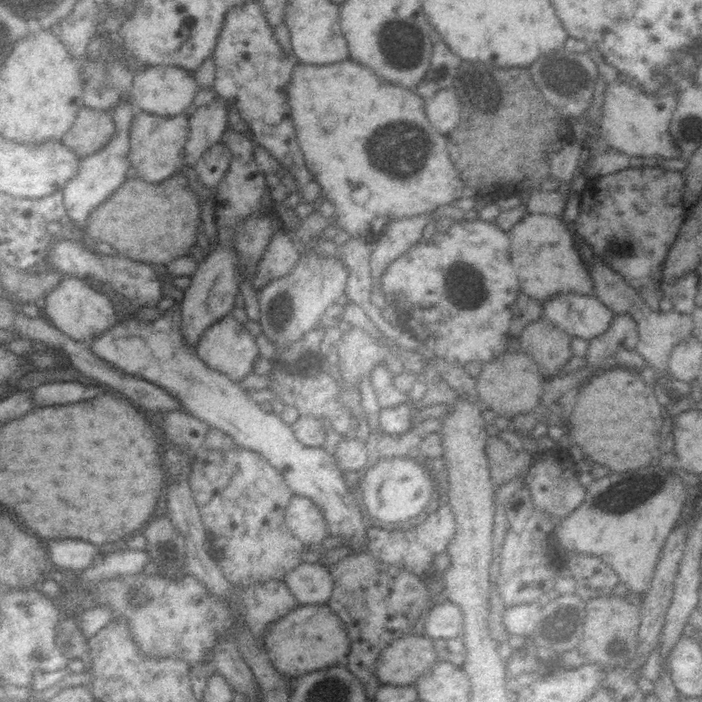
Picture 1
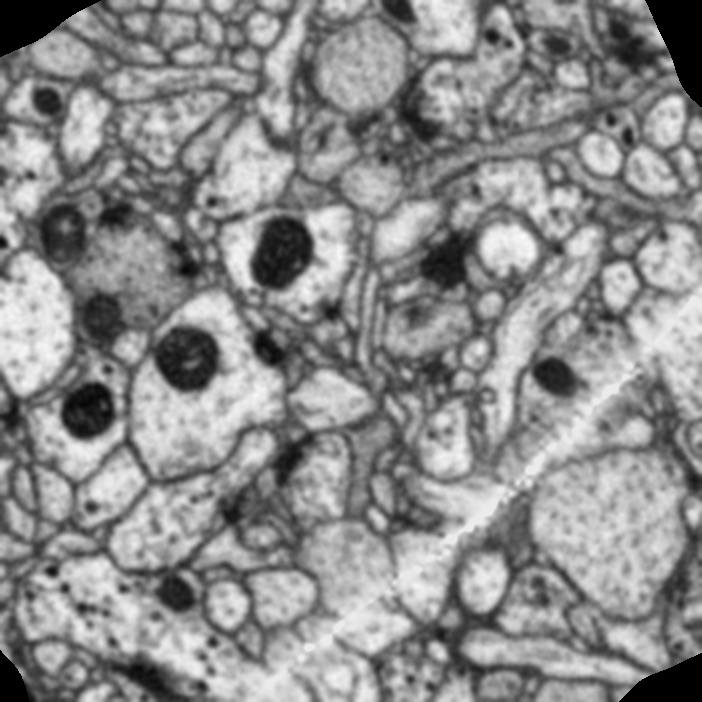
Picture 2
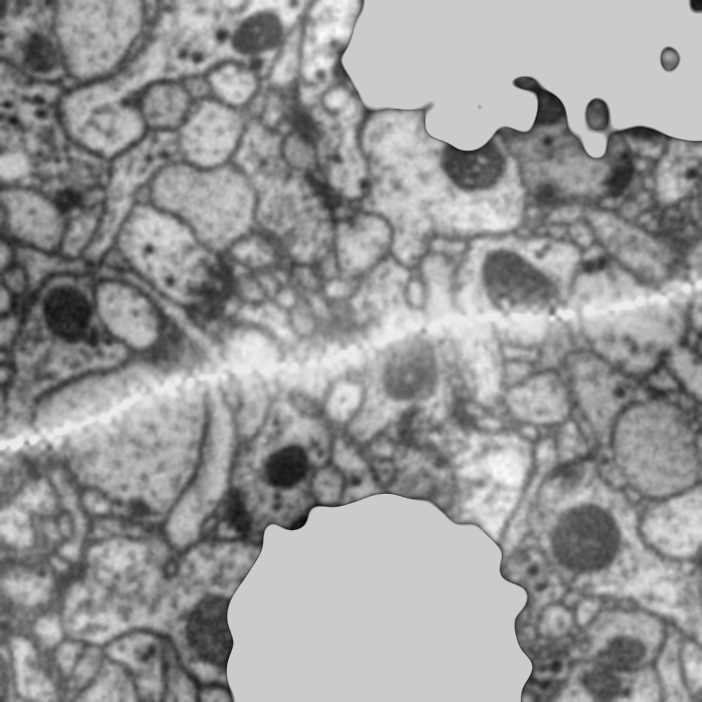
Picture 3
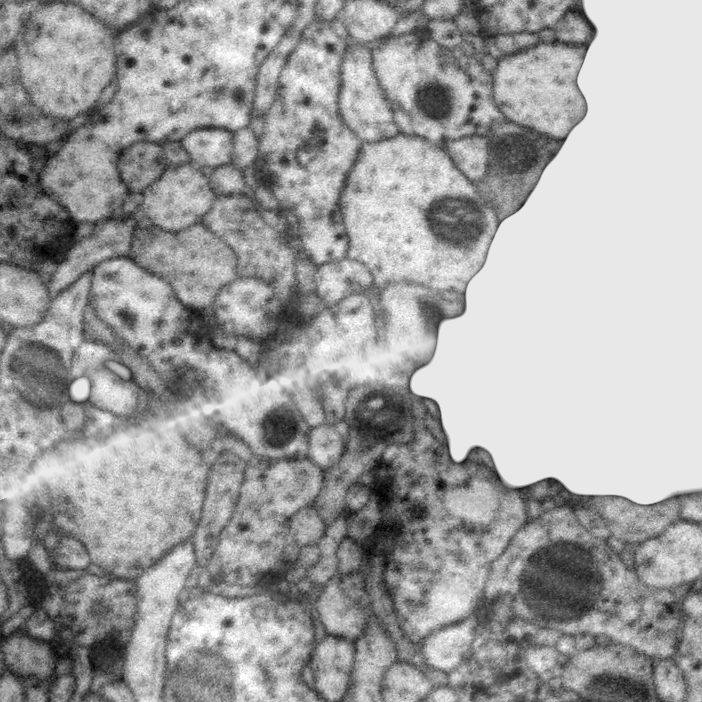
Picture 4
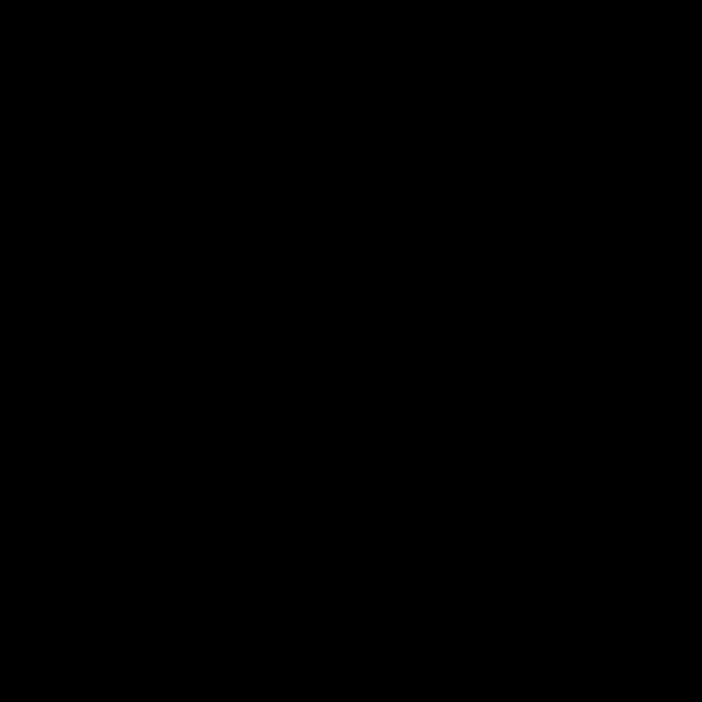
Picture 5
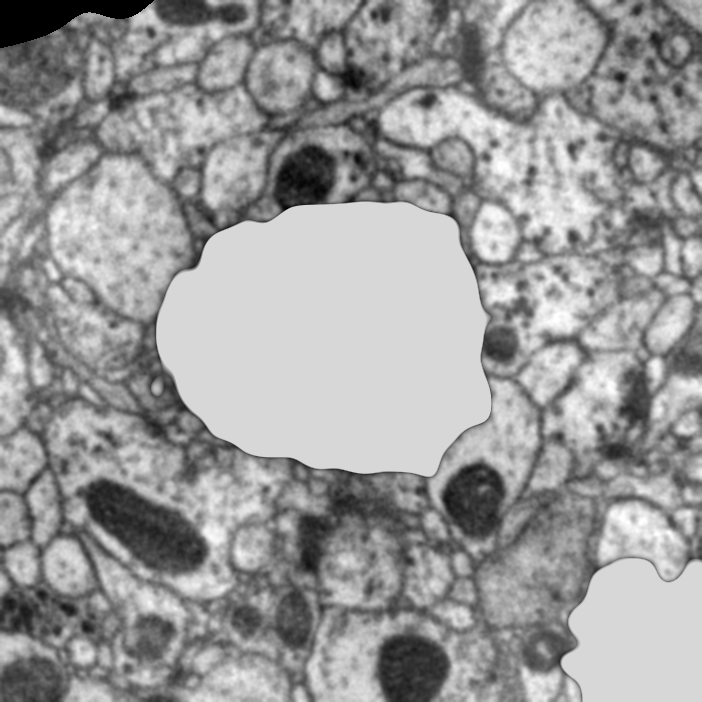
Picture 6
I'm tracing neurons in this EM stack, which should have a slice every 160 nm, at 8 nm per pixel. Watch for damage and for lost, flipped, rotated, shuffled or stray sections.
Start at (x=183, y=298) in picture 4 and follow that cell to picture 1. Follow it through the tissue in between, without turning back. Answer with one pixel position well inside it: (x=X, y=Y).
(x=156, y=223)

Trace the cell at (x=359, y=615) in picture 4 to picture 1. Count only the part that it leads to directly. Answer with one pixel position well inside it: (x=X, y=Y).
(x=311, y=584)

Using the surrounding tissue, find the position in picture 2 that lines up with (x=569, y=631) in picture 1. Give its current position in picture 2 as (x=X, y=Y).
(x=570, y=36)

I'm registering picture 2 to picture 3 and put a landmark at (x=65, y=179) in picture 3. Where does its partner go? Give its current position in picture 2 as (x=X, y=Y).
(x=410, y=680)

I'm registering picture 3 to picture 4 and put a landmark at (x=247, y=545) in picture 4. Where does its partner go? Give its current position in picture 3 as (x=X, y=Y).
(x=271, y=495)

